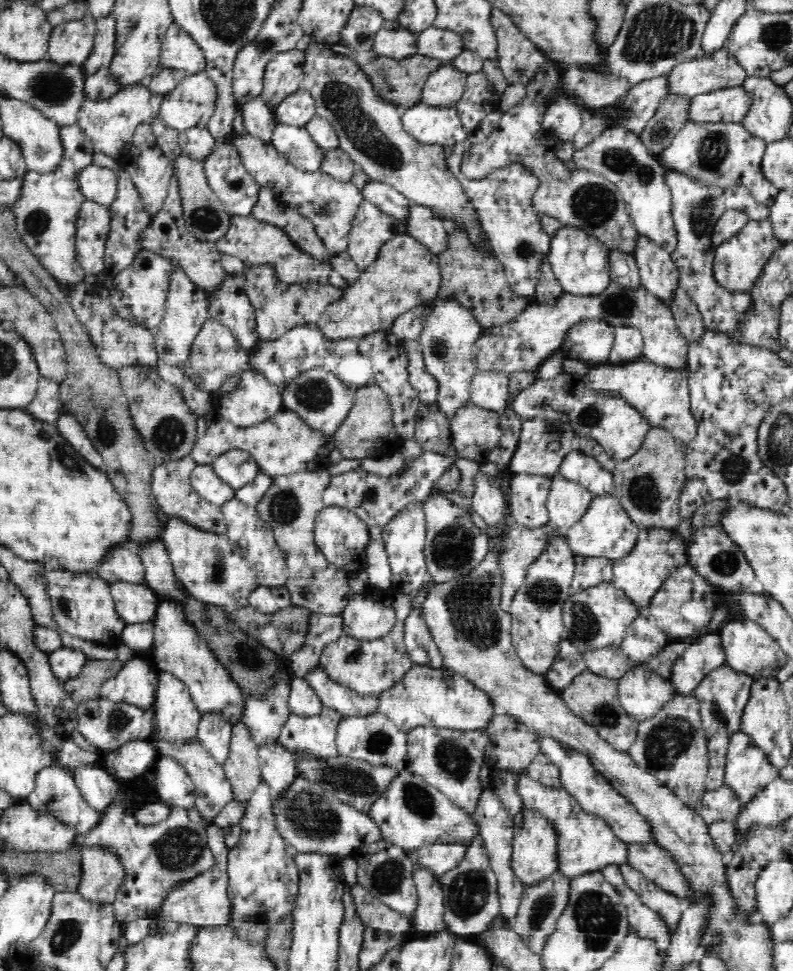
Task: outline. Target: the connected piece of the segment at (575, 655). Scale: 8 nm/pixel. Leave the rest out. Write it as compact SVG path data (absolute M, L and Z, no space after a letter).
M562 639L558 644L558 652L550 670L543 674L544 682L555 692L566 688L576 674L587 669L583 653L568 639Z

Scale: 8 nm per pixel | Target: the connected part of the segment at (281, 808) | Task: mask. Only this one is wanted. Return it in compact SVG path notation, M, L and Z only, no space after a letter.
M300 777L292 787L292 792L288 792L288 796L284 796L280 802L274 800L272 804L280 835L294 853L319 852L345 857L366 844L381 840L380 830L370 816L330 796L322 787L307 784Z

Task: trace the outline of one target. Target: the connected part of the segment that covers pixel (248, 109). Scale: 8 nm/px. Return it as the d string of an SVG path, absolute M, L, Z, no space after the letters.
M256 97L252 102L239 105L244 132L270 142L273 130L278 123L275 111L270 108L271 105L264 103L260 97Z

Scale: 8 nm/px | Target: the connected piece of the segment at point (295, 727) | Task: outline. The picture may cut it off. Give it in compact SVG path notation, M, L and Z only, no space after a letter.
M326 709L313 717L290 715L279 742L289 751L292 748L305 748L314 756L334 756L338 753L338 725L339 723L330 719Z

